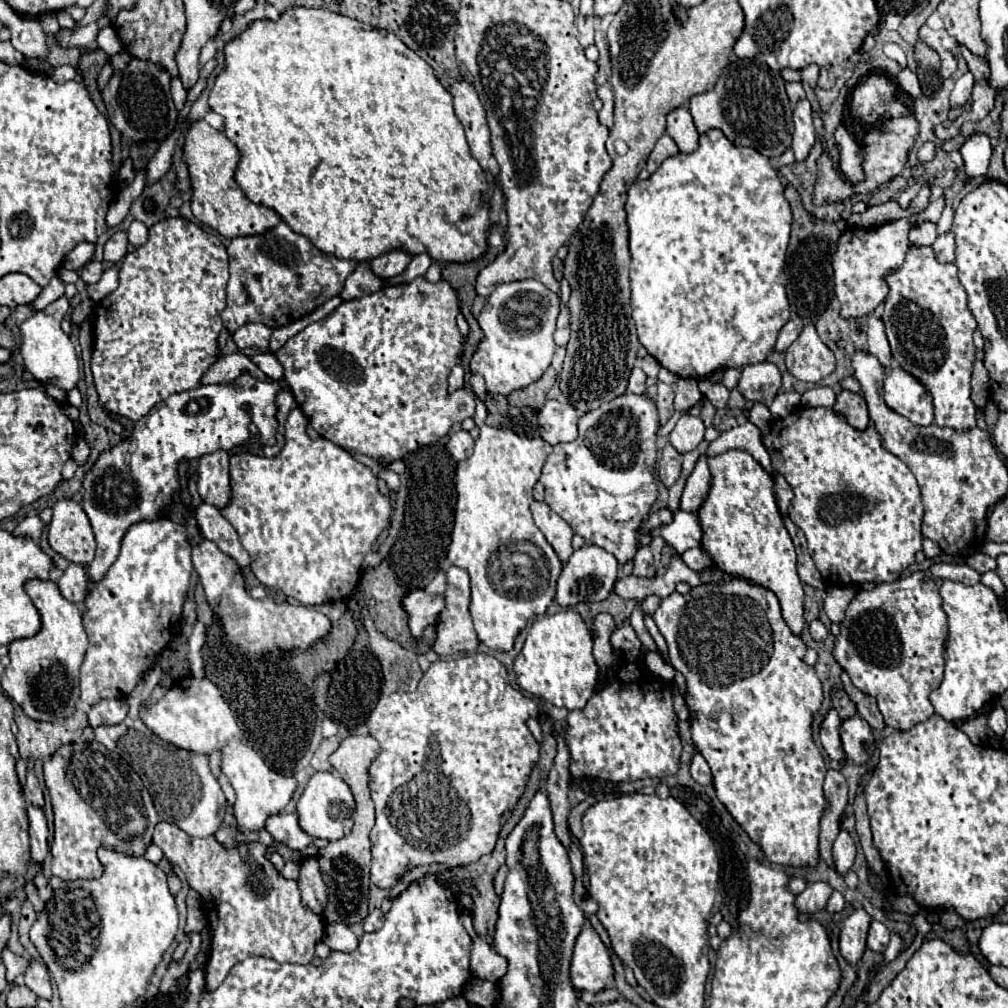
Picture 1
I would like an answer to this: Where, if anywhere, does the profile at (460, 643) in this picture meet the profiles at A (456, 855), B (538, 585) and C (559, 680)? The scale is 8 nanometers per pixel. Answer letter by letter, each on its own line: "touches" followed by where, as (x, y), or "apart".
A: touches (447, 658)
B: touches (469, 601)
C: apart

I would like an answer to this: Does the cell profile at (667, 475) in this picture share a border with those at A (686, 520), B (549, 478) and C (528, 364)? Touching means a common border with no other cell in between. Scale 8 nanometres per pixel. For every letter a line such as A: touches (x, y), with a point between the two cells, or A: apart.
A: apart
B: touches (656, 463)
C: apart

